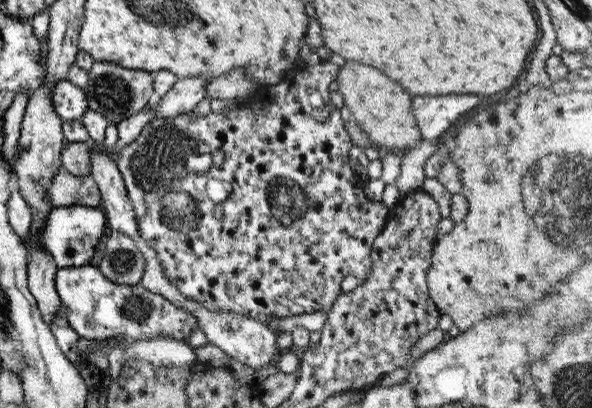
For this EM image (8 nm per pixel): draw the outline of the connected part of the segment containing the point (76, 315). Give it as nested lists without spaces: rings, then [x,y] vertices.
[[[90,264],[56,269],[54,288],[69,326],[87,340],[141,340],[141,337],[153,338],[161,333],[171,339],[187,342],[190,334],[199,330],[197,318],[168,304],[163,296],[145,290],[140,281],[133,286],[113,284]]]

